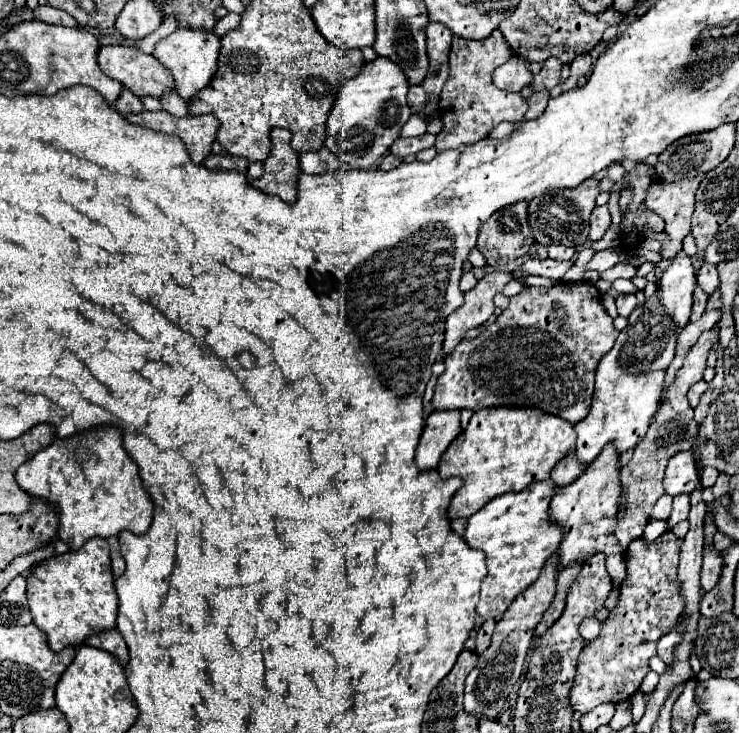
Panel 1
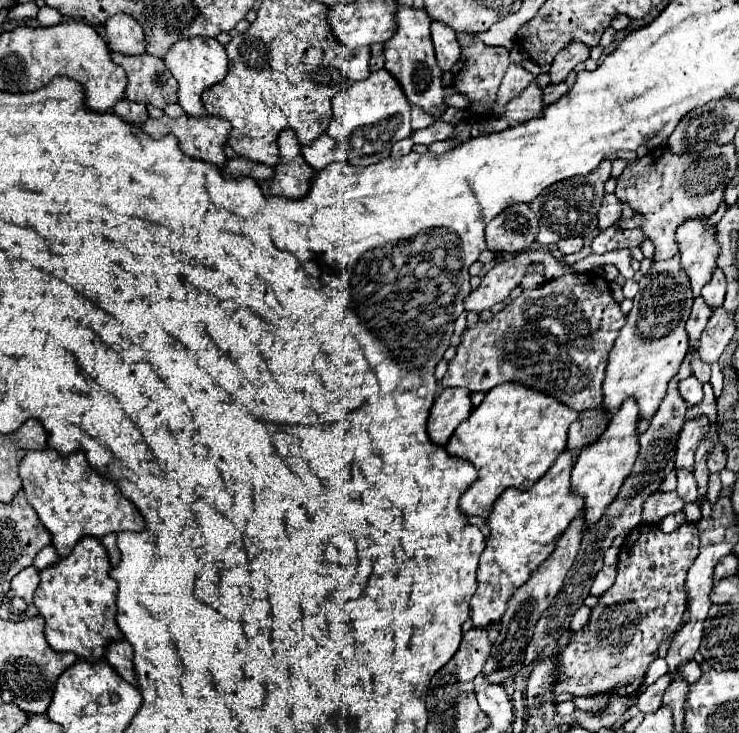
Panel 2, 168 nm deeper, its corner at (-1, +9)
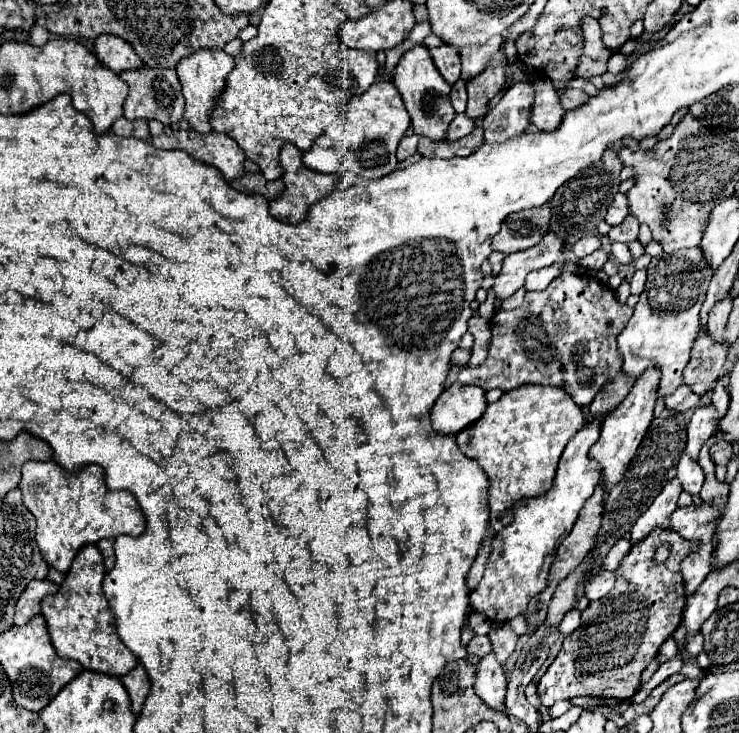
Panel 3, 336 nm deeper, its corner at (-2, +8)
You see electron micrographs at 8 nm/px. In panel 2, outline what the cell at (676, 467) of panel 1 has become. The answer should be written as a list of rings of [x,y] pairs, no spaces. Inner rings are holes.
[[[692,419],[686,421],[680,435],[678,435],[678,443],[676,443],[676,459],[674,459],[674,471],[680,469],[688,469],[692,471],[694,467],[694,451],[698,441],[704,435],[704,429],[708,429],[708,421],[706,419]]]

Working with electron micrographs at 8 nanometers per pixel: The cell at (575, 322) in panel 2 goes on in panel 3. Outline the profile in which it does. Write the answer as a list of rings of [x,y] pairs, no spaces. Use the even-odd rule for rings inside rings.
[[[565,272],[555,278],[543,292],[527,292],[525,306],[517,310],[499,310],[491,320],[493,338],[485,364],[481,364],[479,368],[463,368],[457,380],[461,384],[481,386],[483,390],[499,388],[503,392],[509,392],[523,384],[559,386],[571,394],[575,404],[587,408],[599,388],[621,372],[623,358],[617,348],[617,336],[627,326],[631,316],[633,308],[619,302],[615,292],[597,278],[587,274],[579,276],[573,272]]]

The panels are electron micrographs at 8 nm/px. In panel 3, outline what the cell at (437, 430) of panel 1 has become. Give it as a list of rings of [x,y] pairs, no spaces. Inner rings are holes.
[[[455,382],[437,398],[431,412],[431,422],[439,434],[457,434],[479,420],[485,410],[487,400],[479,386],[463,386]]]

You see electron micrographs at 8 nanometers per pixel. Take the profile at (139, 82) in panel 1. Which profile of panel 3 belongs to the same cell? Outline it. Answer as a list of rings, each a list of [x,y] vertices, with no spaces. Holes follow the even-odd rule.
[[[139,68],[119,76],[129,86],[129,94],[123,104],[123,116],[127,120],[159,120],[163,126],[175,126],[183,118],[185,98],[181,92],[179,78],[175,70],[151,70]]]

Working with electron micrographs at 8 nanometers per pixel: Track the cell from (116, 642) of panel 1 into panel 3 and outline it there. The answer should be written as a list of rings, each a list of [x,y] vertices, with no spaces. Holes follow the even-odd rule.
[[[139,664],[137,668],[133,668],[129,674],[125,674],[121,678],[127,694],[129,694],[129,700],[131,700],[131,710],[133,714],[137,716],[141,712],[141,706],[149,694],[149,678],[147,678],[147,672],[143,668],[143,664]]]

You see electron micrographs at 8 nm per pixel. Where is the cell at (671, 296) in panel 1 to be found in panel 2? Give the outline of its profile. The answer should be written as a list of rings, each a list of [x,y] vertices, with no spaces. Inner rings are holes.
[[[700,219],[694,221],[686,221],[684,225],[678,227],[676,231],[676,243],[680,249],[680,269],[688,275],[690,279],[690,289],[692,295],[698,297],[700,289],[706,281],[710,281],[710,269],[714,269],[716,265],[716,253],[718,253],[718,245],[714,241],[714,229],[704,229]]]

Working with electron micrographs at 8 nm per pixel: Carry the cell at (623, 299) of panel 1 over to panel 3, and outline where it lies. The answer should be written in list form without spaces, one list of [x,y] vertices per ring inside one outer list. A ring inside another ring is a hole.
[[[635,270],[633,280],[631,280],[631,294],[641,294],[643,292],[645,278],[647,278],[647,272],[645,270]]]

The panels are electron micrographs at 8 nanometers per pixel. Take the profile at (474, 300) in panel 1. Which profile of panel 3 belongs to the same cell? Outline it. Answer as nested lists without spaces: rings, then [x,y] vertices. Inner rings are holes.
[[[549,230],[541,238],[539,246],[533,246],[531,250],[521,250],[519,254],[505,256],[503,270],[501,270],[499,278],[495,278],[495,284],[493,284],[497,298],[499,300],[509,298],[523,286],[525,276],[529,272],[551,266],[553,262],[557,262],[561,258],[565,244],[567,244],[567,238],[559,238],[557,232]]]

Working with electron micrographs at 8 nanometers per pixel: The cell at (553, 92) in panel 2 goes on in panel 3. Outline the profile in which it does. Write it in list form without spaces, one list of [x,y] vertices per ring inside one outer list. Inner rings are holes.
[[[569,90],[567,94],[561,96],[561,106],[565,110],[575,110],[577,106],[583,106],[589,100],[589,96],[583,90]]]

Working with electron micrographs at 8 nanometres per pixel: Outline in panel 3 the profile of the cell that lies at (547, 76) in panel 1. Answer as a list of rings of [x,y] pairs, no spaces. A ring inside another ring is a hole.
[[[587,18],[587,22],[583,22],[581,28],[585,38],[585,48],[583,48],[583,58],[579,58],[577,76],[581,78],[601,76],[607,72],[607,60],[619,50],[611,50],[601,42],[599,24],[595,24],[593,18]]]

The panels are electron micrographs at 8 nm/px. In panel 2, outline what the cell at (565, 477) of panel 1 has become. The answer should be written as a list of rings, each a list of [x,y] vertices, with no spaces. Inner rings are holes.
[[[602,407],[582,411],[580,419],[570,425],[566,451],[576,457],[584,447],[588,447],[594,441],[598,441],[598,437],[604,433],[606,425],[608,423],[606,423],[606,417],[602,417]]]

